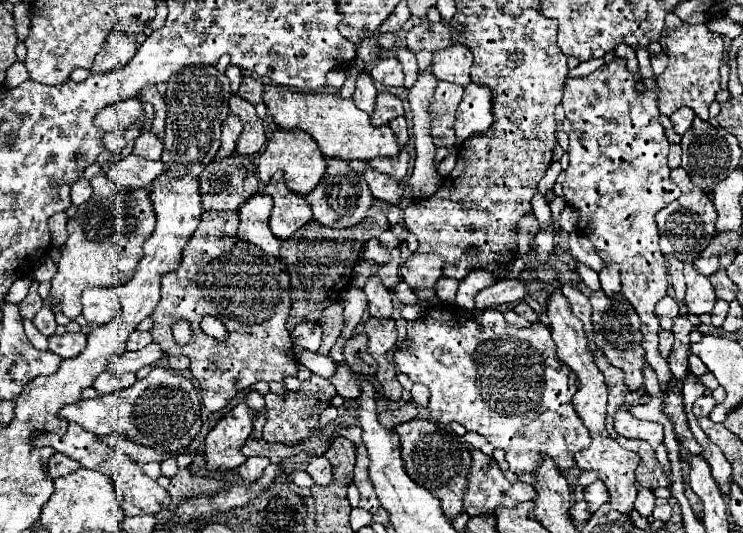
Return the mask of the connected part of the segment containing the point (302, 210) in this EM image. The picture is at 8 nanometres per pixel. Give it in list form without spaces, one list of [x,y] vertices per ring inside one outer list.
[[[281,172],[273,174],[271,182],[263,188],[263,192],[273,198],[269,226],[277,238],[281,240],[291,238],[303,224],[311,220],[313,214],[309,210],[309,204],[303,200],[301,194],[295,194],[285,186]]]

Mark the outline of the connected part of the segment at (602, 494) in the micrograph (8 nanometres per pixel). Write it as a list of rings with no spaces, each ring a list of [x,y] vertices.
[[[595,480],[585,488],[585,500],[589,504],[589,512],[595,512],[603,502],[609,500],[609,492],[605,490],[605,484],[601,480]]]

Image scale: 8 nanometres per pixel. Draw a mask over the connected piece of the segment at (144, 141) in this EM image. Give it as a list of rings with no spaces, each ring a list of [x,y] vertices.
[[[145,130],[137,136],[135,146],[133,146],[133,154],[139,154],[147,160],[159,160],[163,154],[163,140],[157,138],[151,130]]]

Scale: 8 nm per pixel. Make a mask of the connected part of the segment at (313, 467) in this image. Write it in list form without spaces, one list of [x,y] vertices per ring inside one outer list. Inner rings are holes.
[[[313,456],[307,464],[307,474],[311,474],[311,478],[315,480],[315,484],[329,484],[333,478],[333,468],[329,466],[329,460],[325,456]]]

